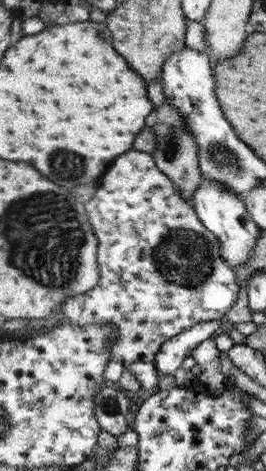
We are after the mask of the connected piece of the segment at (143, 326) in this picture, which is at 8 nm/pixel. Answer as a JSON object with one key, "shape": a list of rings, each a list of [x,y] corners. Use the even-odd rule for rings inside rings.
{"shape":[[[133,150],[131,154],[125,154],[100,183],[85,208],[101,242],[101,282],[93,290],[69,298],[59,312],[81,326],[115,326],[117,337],[115,345],[111,345],[115,361],[123,364],[155,362],[167,341],[193,325],[221,319],[235,306],[239,292],[237,276],[222,255],[221,240],[203,225],[194,206],[183,198],[174,180],[158,166],[153,153]]]}

